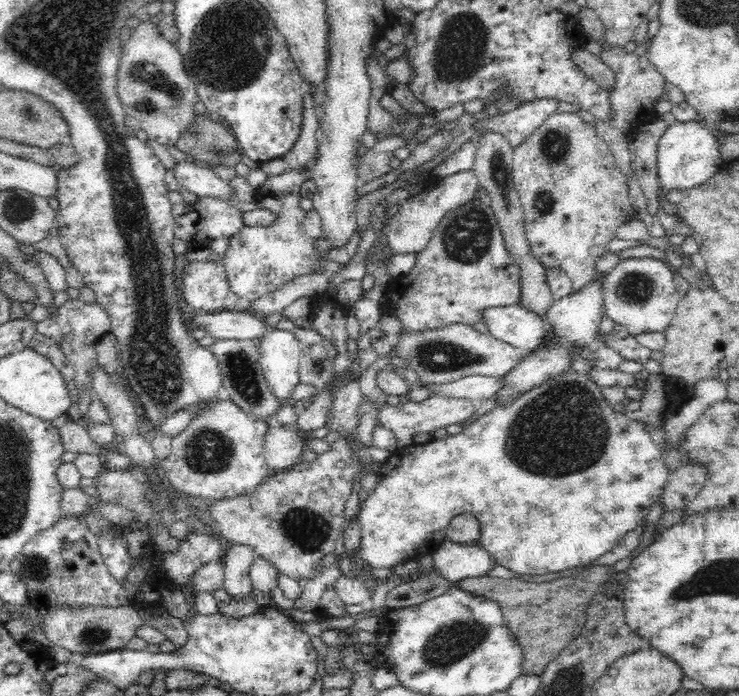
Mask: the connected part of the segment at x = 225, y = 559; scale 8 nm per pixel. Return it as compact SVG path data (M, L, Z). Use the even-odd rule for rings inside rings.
M245 544L227 546L221 561L225 566L223 588L228 592L229 598L240 600L251 592L249 573L254 560L256 560L256 553L251 546Z

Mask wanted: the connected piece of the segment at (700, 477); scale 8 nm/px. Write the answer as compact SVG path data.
M686 461L669 474L662 492L664 510L680 510L695 499L708 481L707 466Z

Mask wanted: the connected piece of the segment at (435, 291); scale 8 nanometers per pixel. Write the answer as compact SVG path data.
M477 195L472 202L446 213L430 242L416 255L415 265L410 272L393 279L386 288L387 313L393 314L400 321L403 330L420 332L428 328L440 328L452 322L473 325L481 320L485 308L519 304L519 268L511 262L491 206L483 204Z

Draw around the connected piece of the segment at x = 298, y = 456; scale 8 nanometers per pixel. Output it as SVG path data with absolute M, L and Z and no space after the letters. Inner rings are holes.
M269 427L265 434L263 456L271 473L289 470L303 461L302 450L306 441L292 427Z

